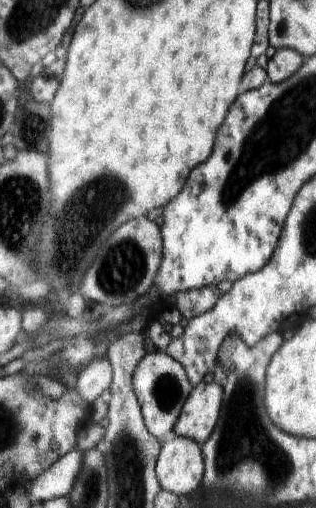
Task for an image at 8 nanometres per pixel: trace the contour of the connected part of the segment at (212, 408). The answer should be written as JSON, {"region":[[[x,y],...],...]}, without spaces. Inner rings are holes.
{"region":[[[199,382],[192,386],[189,397],[173,426],[173,436],[183,436],[203,445],[213,433],[222,404],[222,386],[217,382]]]}

